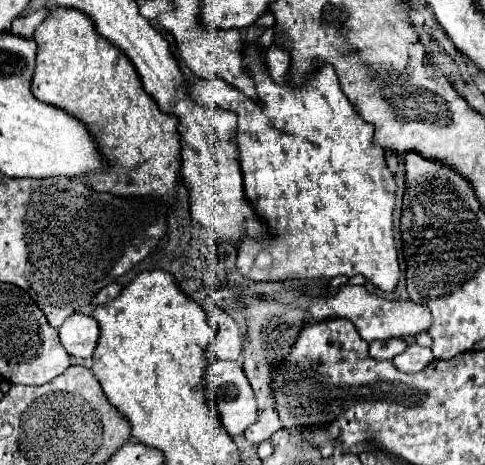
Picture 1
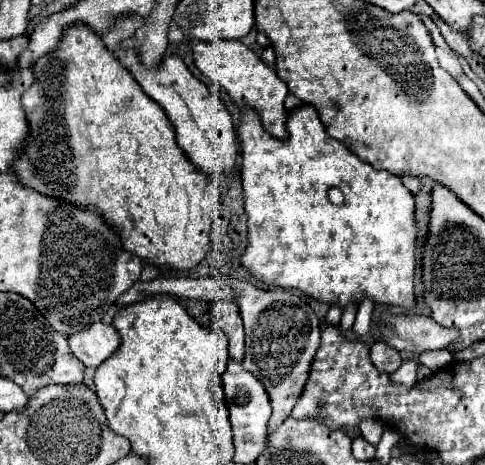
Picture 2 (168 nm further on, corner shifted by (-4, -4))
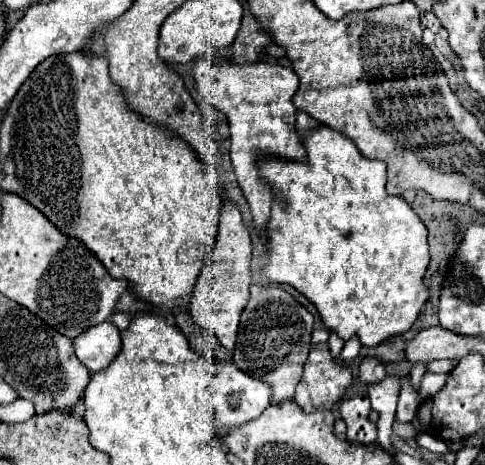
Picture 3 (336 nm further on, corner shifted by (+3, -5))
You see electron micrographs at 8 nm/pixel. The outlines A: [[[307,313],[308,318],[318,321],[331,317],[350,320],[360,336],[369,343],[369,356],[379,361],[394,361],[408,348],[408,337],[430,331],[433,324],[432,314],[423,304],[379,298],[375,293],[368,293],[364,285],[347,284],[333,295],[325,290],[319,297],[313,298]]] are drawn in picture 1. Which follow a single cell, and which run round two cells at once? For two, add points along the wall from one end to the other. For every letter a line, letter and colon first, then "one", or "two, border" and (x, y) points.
A: two, border (405, 339), (393, 337), (384, 340), (376, 339), (369, 343)

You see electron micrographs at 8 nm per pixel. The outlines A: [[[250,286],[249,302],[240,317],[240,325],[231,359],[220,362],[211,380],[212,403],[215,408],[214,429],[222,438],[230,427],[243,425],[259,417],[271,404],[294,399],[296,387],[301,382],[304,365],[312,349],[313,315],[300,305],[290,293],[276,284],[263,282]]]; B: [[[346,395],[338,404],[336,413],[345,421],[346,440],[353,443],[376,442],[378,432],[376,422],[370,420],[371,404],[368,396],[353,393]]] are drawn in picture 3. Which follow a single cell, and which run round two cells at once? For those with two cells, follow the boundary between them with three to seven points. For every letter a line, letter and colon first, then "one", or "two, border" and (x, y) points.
A: two, border (231, 359), (246, 374), (263, 380), (269, 385), (272, 403)
B: one

